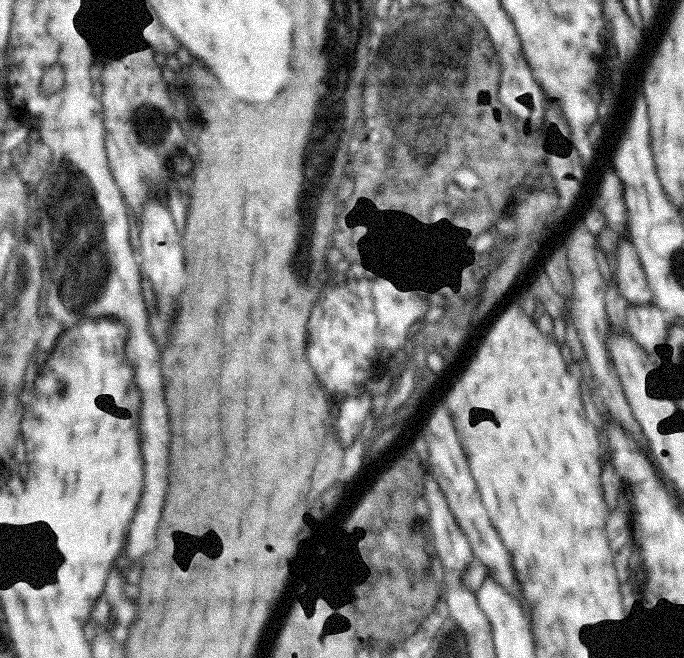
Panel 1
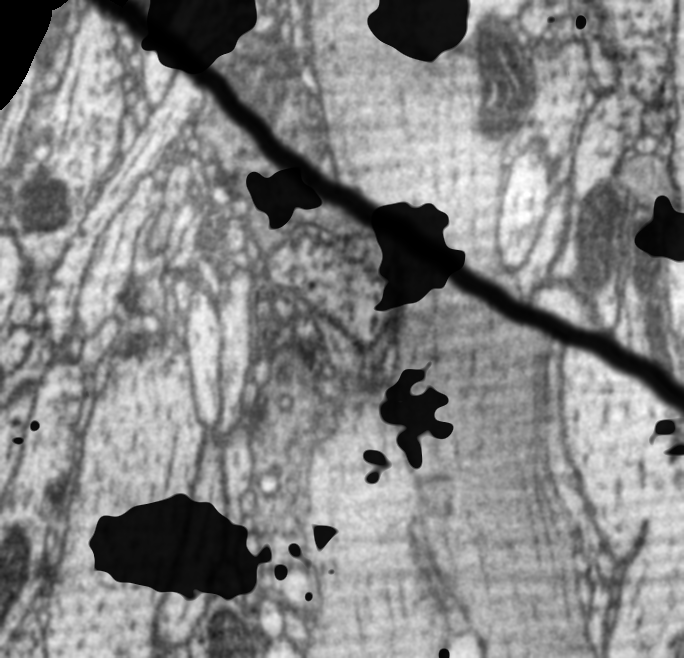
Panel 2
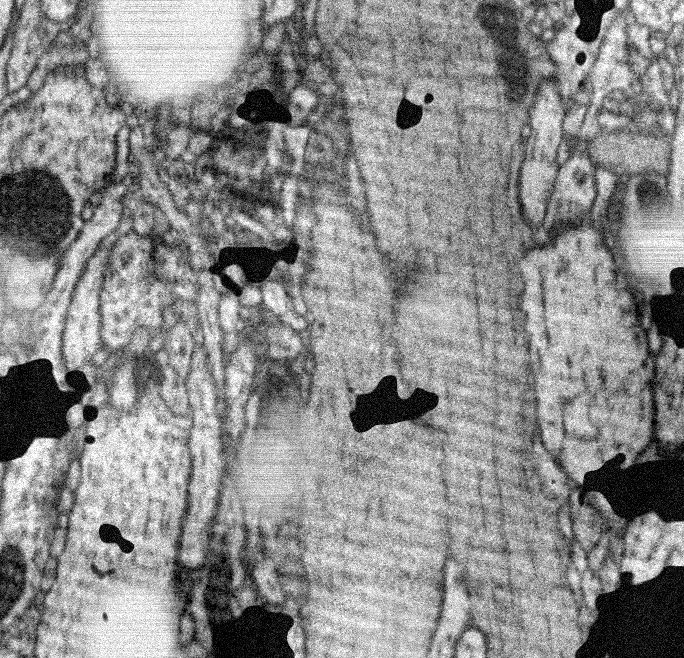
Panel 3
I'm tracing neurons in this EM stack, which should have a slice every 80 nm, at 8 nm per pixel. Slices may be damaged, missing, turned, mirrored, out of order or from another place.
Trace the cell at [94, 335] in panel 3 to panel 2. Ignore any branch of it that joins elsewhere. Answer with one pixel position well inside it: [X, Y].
[105, 287]

